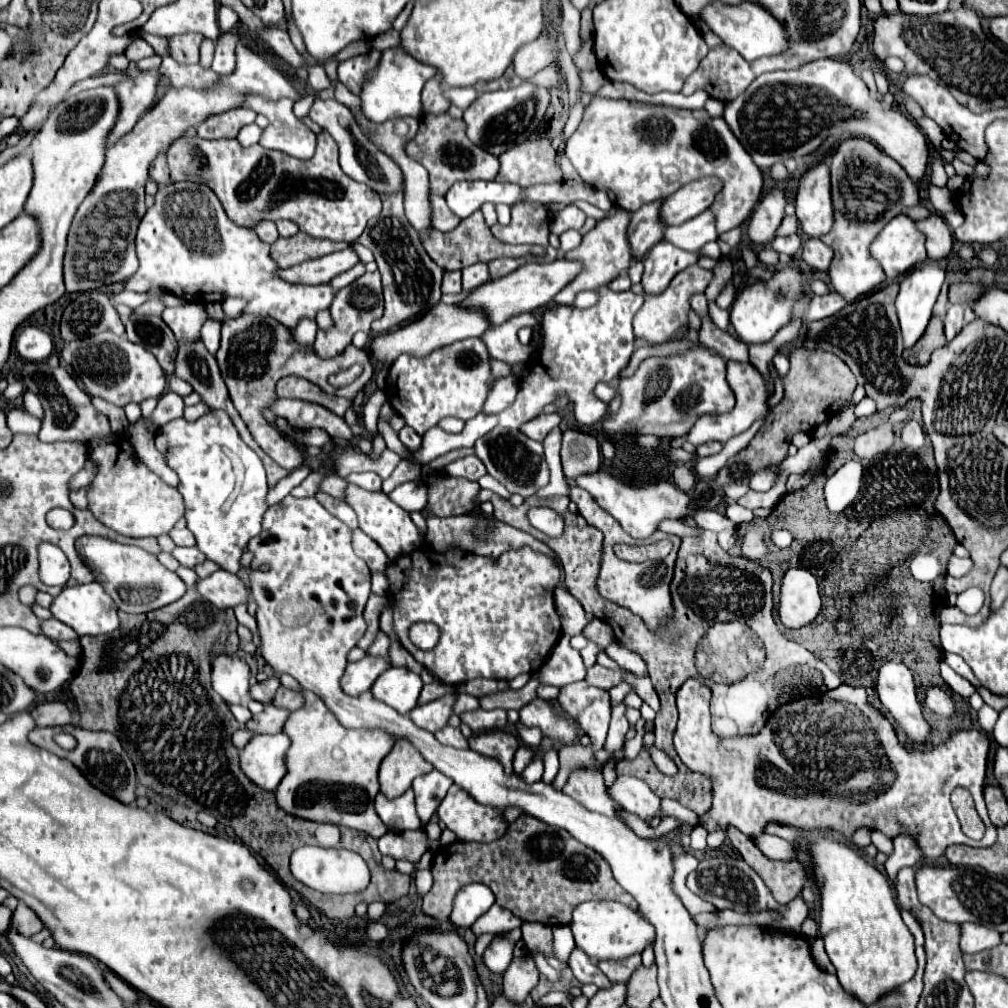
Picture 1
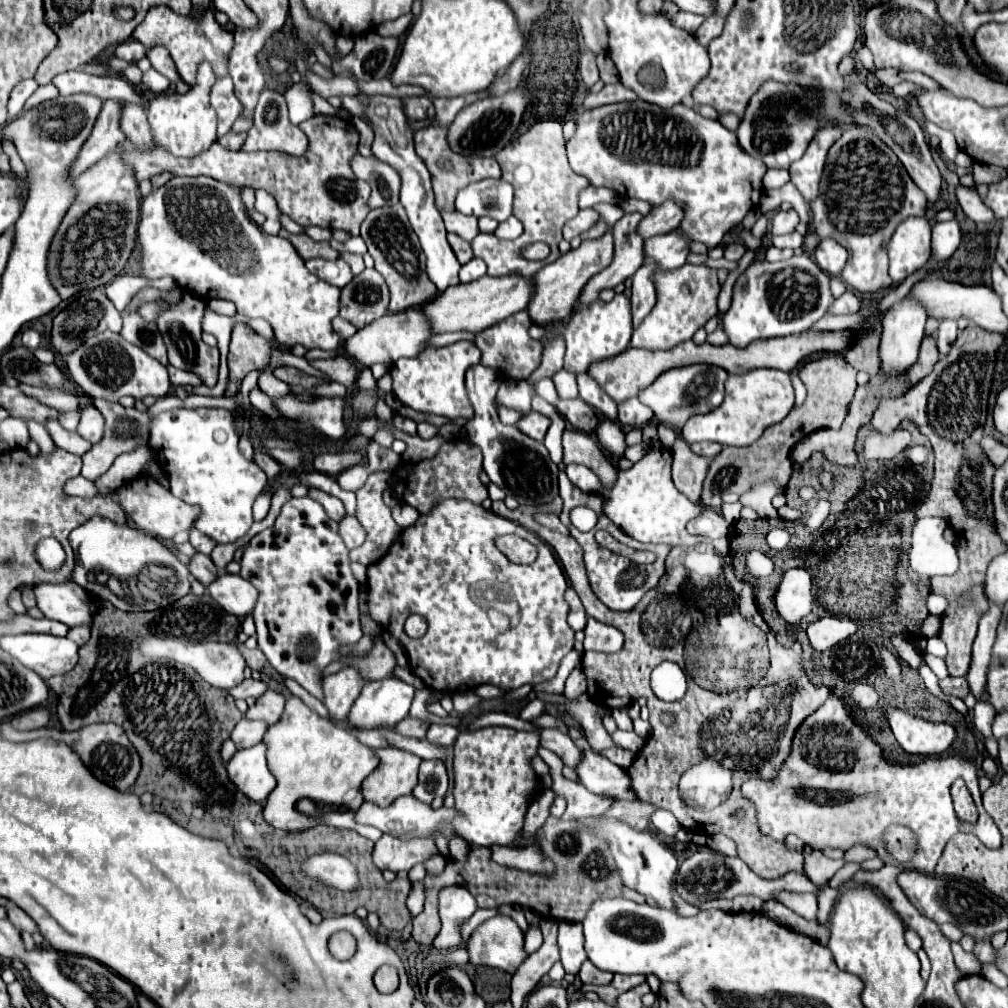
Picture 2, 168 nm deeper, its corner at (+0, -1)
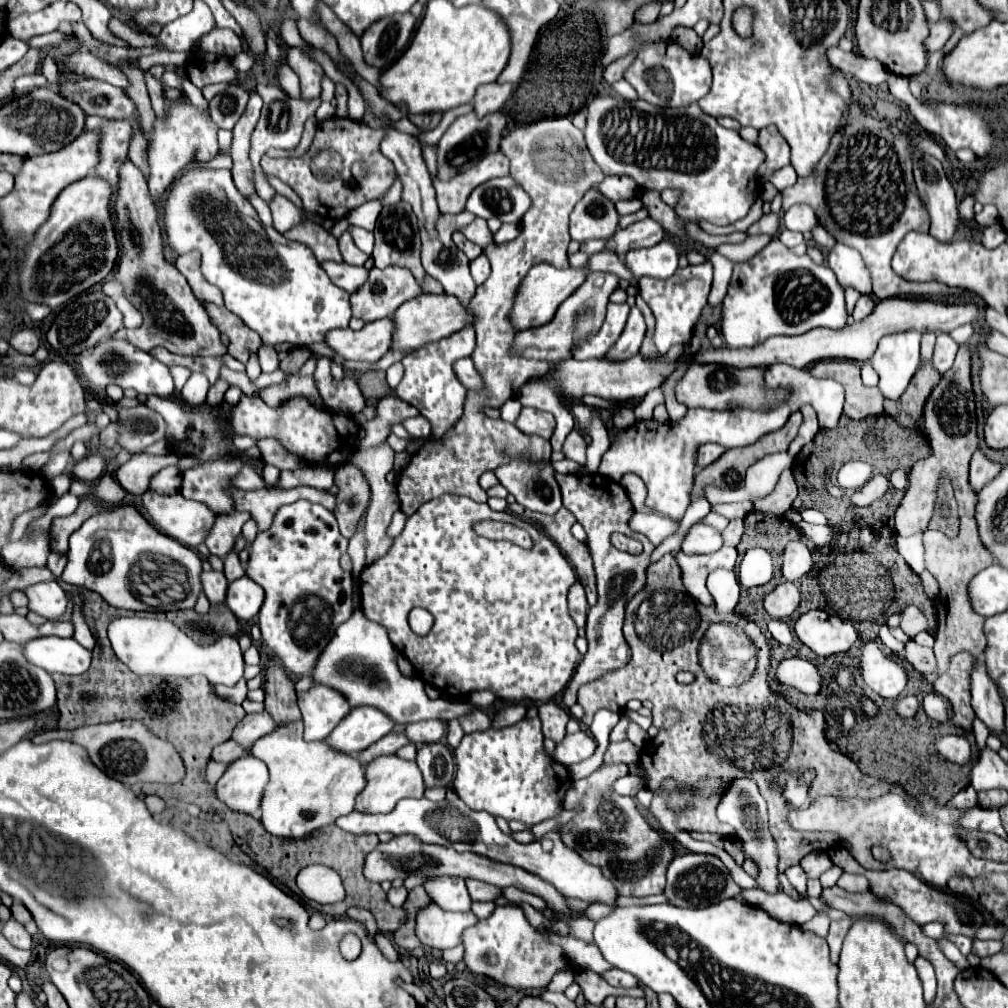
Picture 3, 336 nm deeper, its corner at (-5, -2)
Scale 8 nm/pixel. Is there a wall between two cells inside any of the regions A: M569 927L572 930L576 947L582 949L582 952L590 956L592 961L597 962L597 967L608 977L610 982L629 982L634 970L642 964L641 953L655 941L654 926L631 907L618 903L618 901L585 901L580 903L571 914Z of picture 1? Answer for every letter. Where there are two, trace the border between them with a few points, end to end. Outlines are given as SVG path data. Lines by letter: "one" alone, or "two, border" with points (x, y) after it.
A: two, border (640, 954), (635, 953), (618, 960), (603, 959), (597, 962)

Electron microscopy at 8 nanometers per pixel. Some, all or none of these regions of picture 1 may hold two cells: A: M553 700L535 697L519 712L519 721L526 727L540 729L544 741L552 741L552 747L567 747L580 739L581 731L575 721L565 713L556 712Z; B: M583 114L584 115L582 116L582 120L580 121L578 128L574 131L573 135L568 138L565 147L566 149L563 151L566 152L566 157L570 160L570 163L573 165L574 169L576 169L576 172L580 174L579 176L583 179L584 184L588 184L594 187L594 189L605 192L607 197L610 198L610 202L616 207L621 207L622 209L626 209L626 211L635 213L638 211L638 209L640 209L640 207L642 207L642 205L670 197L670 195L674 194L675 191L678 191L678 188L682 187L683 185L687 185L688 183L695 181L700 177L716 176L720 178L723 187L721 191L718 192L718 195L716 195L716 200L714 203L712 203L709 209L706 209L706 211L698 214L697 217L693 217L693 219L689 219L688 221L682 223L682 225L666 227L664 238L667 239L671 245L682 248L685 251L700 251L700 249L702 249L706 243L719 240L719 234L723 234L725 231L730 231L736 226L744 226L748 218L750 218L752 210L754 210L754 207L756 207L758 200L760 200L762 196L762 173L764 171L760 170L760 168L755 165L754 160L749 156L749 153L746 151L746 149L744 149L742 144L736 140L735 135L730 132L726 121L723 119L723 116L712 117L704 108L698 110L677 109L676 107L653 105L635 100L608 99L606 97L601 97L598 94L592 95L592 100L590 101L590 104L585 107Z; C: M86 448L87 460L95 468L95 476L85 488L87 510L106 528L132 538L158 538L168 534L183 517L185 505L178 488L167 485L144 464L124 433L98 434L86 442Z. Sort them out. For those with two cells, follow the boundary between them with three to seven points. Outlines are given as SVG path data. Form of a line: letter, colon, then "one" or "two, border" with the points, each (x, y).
A: one
B: two, border (709, 209), (714, 214), (716, 230), (719, 233)
C: one

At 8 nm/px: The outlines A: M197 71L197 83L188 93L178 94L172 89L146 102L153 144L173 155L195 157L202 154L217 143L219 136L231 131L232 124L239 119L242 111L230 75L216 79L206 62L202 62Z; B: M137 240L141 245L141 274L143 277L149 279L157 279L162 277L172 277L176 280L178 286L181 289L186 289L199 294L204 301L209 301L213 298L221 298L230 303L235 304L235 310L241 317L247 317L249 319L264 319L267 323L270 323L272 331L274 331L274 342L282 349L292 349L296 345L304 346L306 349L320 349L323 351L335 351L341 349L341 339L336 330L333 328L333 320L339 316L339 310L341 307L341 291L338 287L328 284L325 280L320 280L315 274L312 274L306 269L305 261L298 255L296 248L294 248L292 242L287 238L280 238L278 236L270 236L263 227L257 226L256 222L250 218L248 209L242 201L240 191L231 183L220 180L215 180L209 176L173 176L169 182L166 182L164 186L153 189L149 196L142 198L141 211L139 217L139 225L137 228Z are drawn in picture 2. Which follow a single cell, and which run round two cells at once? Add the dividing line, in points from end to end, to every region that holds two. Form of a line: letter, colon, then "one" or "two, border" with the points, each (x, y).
A: two, border (216, 79), (209, 89), (208, 101), (216, 115), (216, 134), (218, 136)
B: one

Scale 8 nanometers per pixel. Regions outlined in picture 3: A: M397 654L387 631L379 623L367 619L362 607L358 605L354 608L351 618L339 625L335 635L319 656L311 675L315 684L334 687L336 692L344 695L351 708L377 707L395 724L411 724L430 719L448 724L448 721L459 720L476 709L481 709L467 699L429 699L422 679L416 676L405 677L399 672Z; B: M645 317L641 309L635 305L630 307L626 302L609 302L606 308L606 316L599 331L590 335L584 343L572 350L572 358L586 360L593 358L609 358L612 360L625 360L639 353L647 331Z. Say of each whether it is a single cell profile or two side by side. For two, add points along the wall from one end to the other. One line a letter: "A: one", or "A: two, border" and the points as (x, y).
A: one
B: two, border (630, 307), (622, 333), (606, 353), (606, 356)

